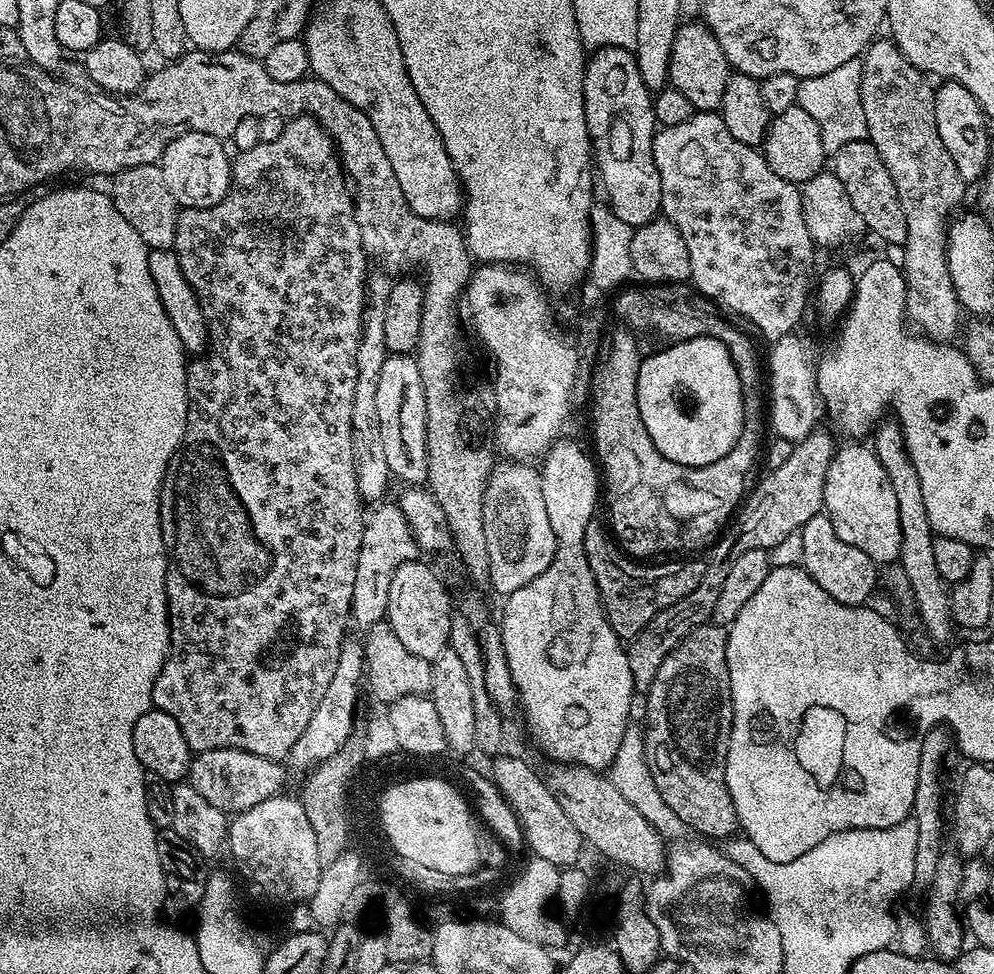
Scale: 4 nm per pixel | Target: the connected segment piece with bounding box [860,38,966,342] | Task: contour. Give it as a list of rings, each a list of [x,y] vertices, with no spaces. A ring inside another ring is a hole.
[[[890,38],[873,40],[864,49],[862,59],[864,65],[860,79],[860,97],[862,110],[866,114],[868,139],[872,141],[878,154],[882,154],[882,162],[886,162],[886,170],[890,170],[890,178],[894,178],[894,186],[898,190],[898,202],[902,202],[902,214],[906,214],[906,242],[902,246],[906,320],[917,333],[927,336],[929,340],[948,342],[953,339],[951,336],[955,334],[956,327],[960,324],[962,309],[950,278],[948,224],[944,216],[951,217],[957,211],[955,208],[964,200],[966,183],[958,174],[949,151],[939,137],[938,127],[935,126],[934,88],[924,81],[927,80],[925,73],[914,67]]]

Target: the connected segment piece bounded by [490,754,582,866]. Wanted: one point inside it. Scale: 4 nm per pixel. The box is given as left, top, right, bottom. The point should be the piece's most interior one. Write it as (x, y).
(548, 834)

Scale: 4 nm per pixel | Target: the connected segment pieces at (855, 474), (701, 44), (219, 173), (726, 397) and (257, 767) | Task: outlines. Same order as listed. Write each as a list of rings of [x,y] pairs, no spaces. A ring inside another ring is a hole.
[[[848,442],[848,445],[837,447],[834,458],[826,470],[826,486],[824,487],[823,511],[830,518],[838,538],[842,542],[850,542],[850,546],[858,546],[862,554],[870,557],[877,566],[895,565],[899,561],[899,550],[902,543],[902,527],[899,521],[897,495],[871,447],[863,448],[860,442]]]
[[[703,22],[681,23],[676,29],[674,46],[670,54],[668,84],[682,90],[682,94],[690,98],[696,112],[716,112],[722,102],[722,94],[726,94],[729,75],[730,65],[726,54],[722,54],[722,46],[718,46],[718,38],[714,38],[708,25]]]
[[[190,131],[174,138],[161,154],[158,165],[162,170],[164,185],[187,208],[212,208],[231,193],[232,166],[219,137]]]
[[[699,336],[693,340],[672,342],[661,348],[664,348],[661,352],[656,352],[653,356],[645,355],[640,361],[640,369],[637,372],[637,406],[641,414],[641,420],[650,434],[650,438],[653,439],[654,446],[658,446],[658,450],[666,458],[682,463],[687,467],[706,467],[707,464],[718,462],[738,442],[739,432],[743,426],[742,386],[738,378],[738,370],[734,366],[732,359],[725,353],[724,344],[718,342],[718,338]]]
[[[219,748],[195,753],[186,780],[206,798],[206,802],[210,802],[210,806],[218,806],[218,810],[226,814],[239,814],[249,812],[283,789],[280,787],[284,784],[284,766],[281,761],[262,758],[246,750]]]

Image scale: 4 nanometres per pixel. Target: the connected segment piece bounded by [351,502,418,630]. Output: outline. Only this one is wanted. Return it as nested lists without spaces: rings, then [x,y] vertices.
[[[384,502],[376,513],[369,515],[364,521],[362,546],[358,550],[358,570],[354,574],[354,594],[352,595],[351,619],[366,630],[374,626],[388,614],[391,579],[395,571],[404,563],[415,561],[418,556],[416,539],[402,514],[399,503]]]

